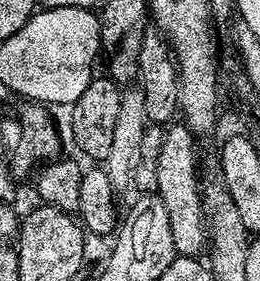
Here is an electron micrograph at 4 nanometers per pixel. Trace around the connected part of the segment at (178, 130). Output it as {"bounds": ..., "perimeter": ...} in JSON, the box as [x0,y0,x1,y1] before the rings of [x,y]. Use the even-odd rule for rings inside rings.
{"bounds":[157,124,207,256],"perimeter":[[[171,124],[164,129],[163,132],[163,143],[161,144],[161,156],[157,156],[157,193],[161,204],[165,204],[165,212],[169,212],[169,228],[173,231],[173,244],[175,245],[175,253],[179,256],[195,256],[200,252],[199,249],[204,249],[205,243],[207,242],[207,228],[205,225],[205,219],[203,216],[203,199],[201,197],[201,181],[199,182],[199,174],[195,169],[199,166],[199,158],[195,155],[195,142],[197,142],[196,135],[191,133],[188,126],[182,124]]]}

